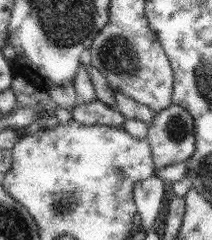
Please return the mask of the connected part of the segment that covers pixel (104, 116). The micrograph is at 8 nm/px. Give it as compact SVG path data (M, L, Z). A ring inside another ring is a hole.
M78 97L77 103L71 111L73 120L85 125L109 124L109 126L121 126L126 120L116 107L111 108L97 98L85 103Z

